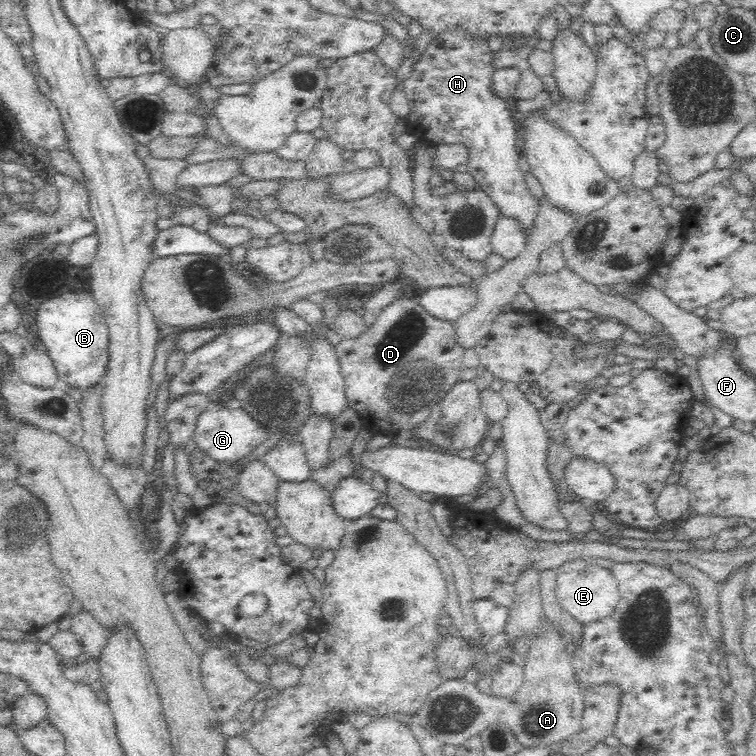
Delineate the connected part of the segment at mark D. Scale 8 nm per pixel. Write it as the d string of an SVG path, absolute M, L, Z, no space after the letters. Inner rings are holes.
M417 293L409 296L400 296L400 298L396 298L396 300L392 300L390 303L389 306L386 306L386 308L382 310L376 324L374 324L370 330L365 330L358 338L341 339L335 346L335 349L339 358L341 375L344 379L345 397L348 407L354 409L360 415L363 426L368 432L371 432L373 435L385 434L395 436L398 429L412 431L412 428L416 428L420 422L424 422L424 419L428 418L428 415L431 413L429 408L440 402L446 396L446 393L459 381L459 370L462 368L462 358L466 348L463 348L457 341L454 324L447 322L445 319L435 318L430 315L428 311L420 305Z

